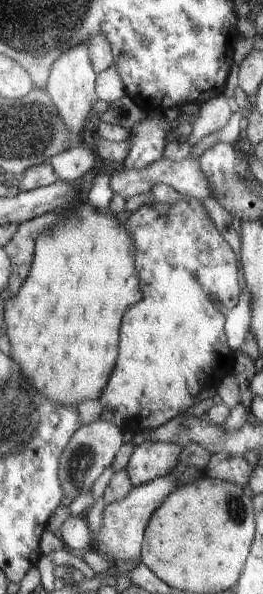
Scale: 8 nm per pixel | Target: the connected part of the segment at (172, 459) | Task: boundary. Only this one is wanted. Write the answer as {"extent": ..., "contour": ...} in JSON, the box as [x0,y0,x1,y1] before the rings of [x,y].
{"extent":[125,441,182,487],"contour":[[[149,441],[138,445],[125,468],[133,487],[173,472],[182,450],[179,444],[167,442]]]}

